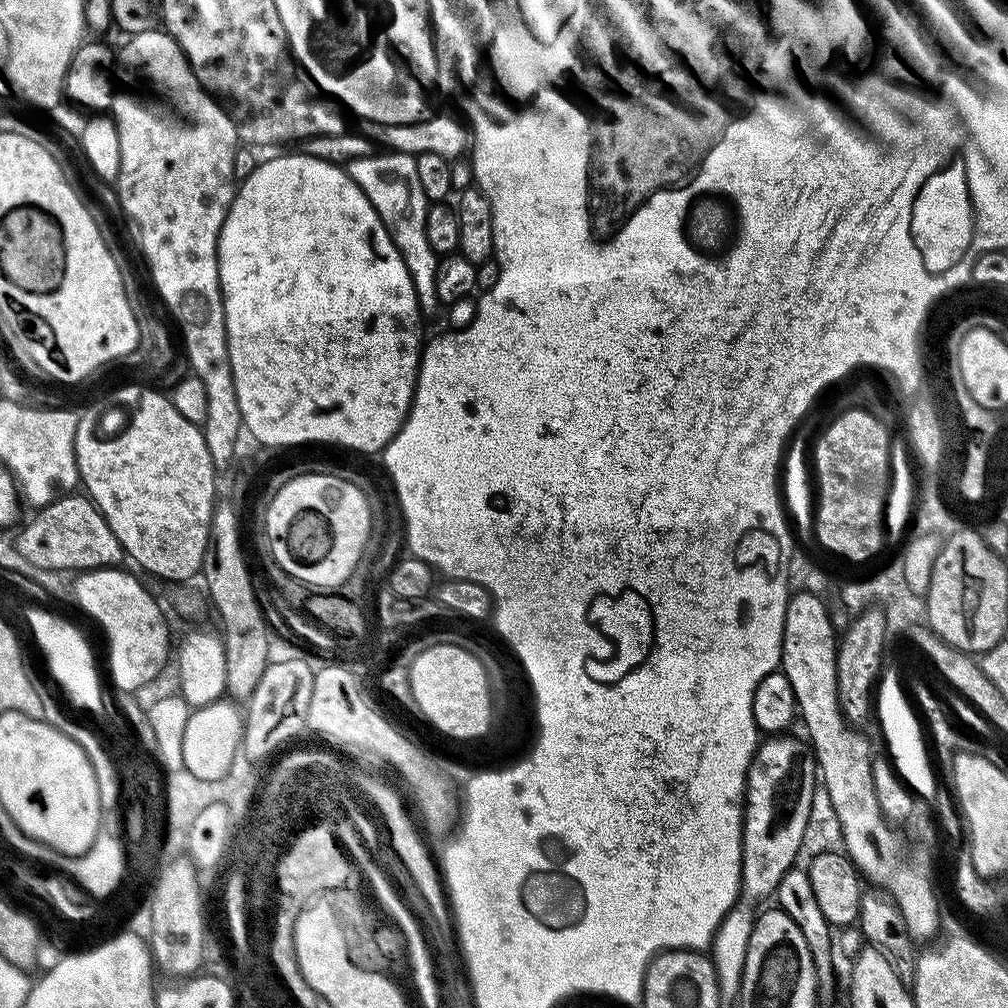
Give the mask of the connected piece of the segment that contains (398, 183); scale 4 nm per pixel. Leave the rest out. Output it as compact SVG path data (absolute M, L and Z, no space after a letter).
M380 150L371 156L358 157L346 164L346 171L352 181L370 198L370 206L382 218L386 230L393 239L394 246L402 256L414 284L417 302L421 313L428 314L441 307L438 294L434 290L437 256L430 250L430 241L426 239L426 214L430 201L418 182L416 157L407 156L405 152Z

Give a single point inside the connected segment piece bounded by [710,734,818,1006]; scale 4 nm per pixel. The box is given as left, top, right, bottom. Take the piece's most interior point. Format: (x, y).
(782, 779)

